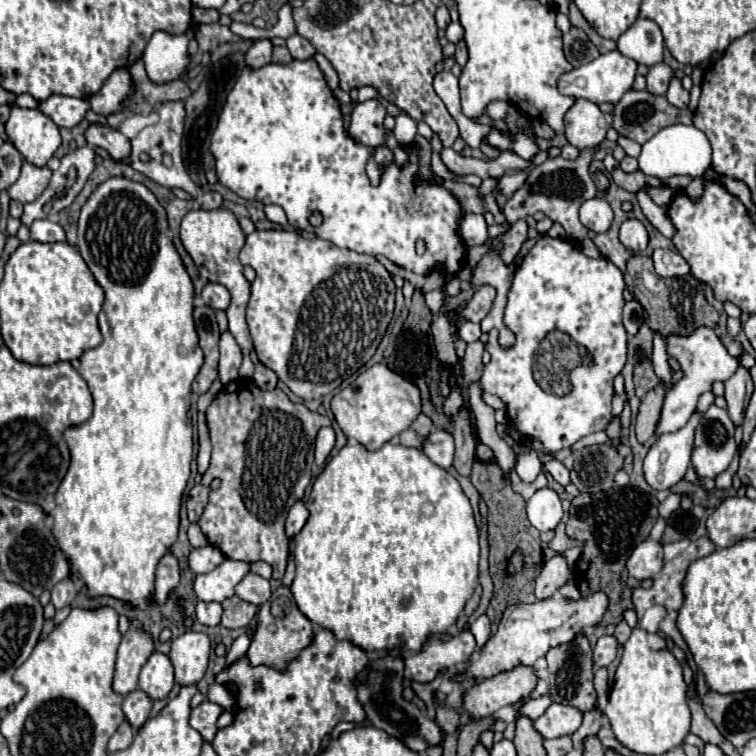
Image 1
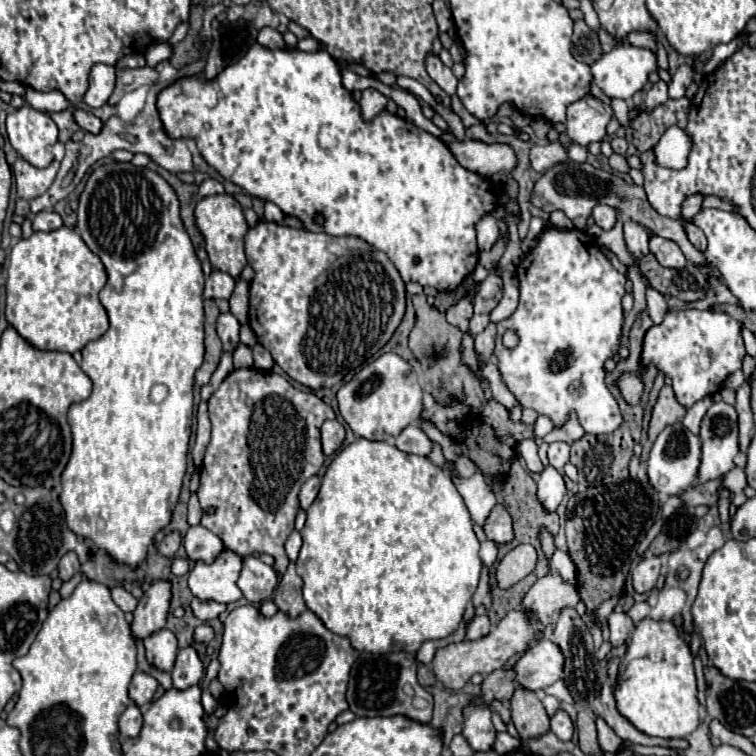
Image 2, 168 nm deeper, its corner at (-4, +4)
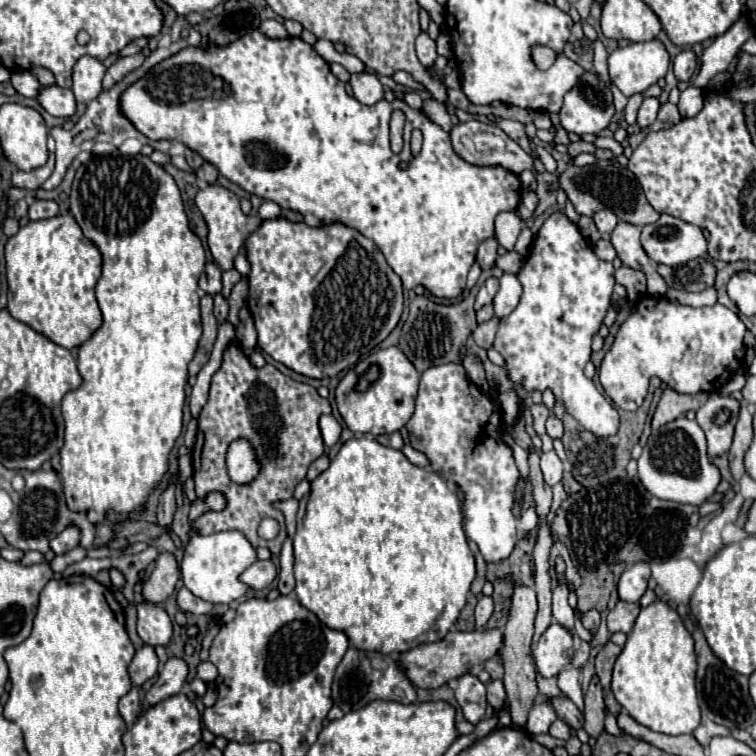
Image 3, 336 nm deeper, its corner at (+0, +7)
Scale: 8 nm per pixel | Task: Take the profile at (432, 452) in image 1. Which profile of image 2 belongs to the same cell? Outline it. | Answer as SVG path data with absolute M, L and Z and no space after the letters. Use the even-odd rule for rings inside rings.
M408 425L396 439L394 445L406 453L414 455L430 455L434 443L432 439L418 427L418 425Z

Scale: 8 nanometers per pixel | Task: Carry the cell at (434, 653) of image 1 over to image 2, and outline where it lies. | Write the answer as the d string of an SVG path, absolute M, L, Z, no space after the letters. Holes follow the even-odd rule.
M486 615L482 617L476 617L470 625L468 625L468 631L466 631L466 639L468 641L474 641L474 639L482 639L490 633L490 621Z

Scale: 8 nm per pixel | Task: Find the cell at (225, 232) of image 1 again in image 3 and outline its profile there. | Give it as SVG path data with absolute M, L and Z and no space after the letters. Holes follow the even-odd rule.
M210 184L210 186L200 188L196 194L196 206L208 224L208 248L214 256L214 262L222 270L230 270L234 266L234 256L238 254L246 236L256 230L262 220L257 215L245 215L240 210L238 196L230 190L226 190L224 186L218 186L218 184ZM247 220L249 221L248 224Z

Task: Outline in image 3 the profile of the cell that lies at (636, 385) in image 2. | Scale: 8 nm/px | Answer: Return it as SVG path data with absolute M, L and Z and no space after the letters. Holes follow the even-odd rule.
M644 294L634 302L634 312L620 324L616 332L614 344L604 354L598 378L604 392L612 398L612 402L622 410L636 410L642 405L653 376L658 376L668 388L682 392L682 394L698 394L698 392L718 392L724 382L744 364L746 346L742 342L746 326L738 318L736 312L722 304L692 308L684 304L672 304L664 296Z

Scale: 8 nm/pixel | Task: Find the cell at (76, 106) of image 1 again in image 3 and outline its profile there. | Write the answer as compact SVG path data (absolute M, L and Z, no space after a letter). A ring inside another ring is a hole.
M24 72L24 74L20 74L20 82L14 82L14 88L16 88L16 92L20 92L22 96L36 98L36 96L38 96L40 82L38 82L30 72Z

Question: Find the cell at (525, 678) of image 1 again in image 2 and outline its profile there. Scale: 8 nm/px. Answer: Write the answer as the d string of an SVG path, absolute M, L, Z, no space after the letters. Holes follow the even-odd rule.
M542 639L514 663L516 687L538 691L562 677L562 651L556 643Z

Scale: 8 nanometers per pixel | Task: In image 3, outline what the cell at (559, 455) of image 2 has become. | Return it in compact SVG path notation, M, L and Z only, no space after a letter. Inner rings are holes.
M554 412L548 416L546 420L546 432L552 436L552 438L562 438L562 420L558 420L554 416Z

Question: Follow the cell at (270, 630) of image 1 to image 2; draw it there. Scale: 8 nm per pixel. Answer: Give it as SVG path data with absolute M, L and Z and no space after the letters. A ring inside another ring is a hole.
M290 563L288 571L282 575L272 601L288 617L298 617L302 611L306 611L306 603L302 599L302 579L296 575L294 563Z

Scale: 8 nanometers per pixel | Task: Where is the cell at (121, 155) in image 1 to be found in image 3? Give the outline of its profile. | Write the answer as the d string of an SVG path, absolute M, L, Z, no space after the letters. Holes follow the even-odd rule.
M58 84L40 86L36 100L52 116L64 116L64 118L68 118L68 116L72 116L76 112L74 94L70 92L70 88L60 88Z

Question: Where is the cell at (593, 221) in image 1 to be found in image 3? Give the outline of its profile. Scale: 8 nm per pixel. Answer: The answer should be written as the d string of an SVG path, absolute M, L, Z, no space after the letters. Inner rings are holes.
M602 210L602 212L594 214L594 224L596 224L596 228L600 232L612 232L616 228L616 224L618 224L618 218L610 210Z

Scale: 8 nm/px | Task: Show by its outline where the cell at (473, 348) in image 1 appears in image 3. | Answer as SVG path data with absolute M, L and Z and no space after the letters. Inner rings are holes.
M494 316L492 320L488 320L484 324L478 324L478 328L472 332L476 344L482 346L484 350L492 348L492 342L494 342L494 336L496 336L496 330L498 330L498 322L500 322L500 318Z

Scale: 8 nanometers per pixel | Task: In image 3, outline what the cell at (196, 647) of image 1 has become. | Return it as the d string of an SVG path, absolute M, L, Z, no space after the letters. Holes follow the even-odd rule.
M170 656L170 660L164 664L162 672L158 674L158 680L146 692L142 710L146 710L146 708L150 708L150 706L154 706L154 704L178 694L182 684L184 684L184 680L186 680L186 674L188 674L188 668L186 668L184 660Z

